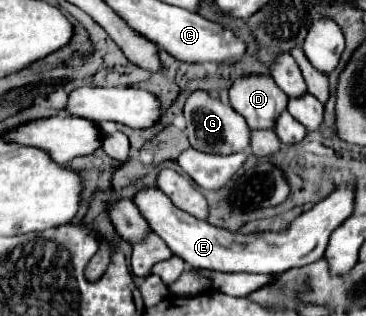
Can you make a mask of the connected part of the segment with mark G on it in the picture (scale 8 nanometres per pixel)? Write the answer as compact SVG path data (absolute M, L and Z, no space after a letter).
M193 91L183 107L183 115L187 119L187 137L191 147L217 155L231 155L245 151L251 143L251 129L245 119L227 103L211 97L207 91Z

